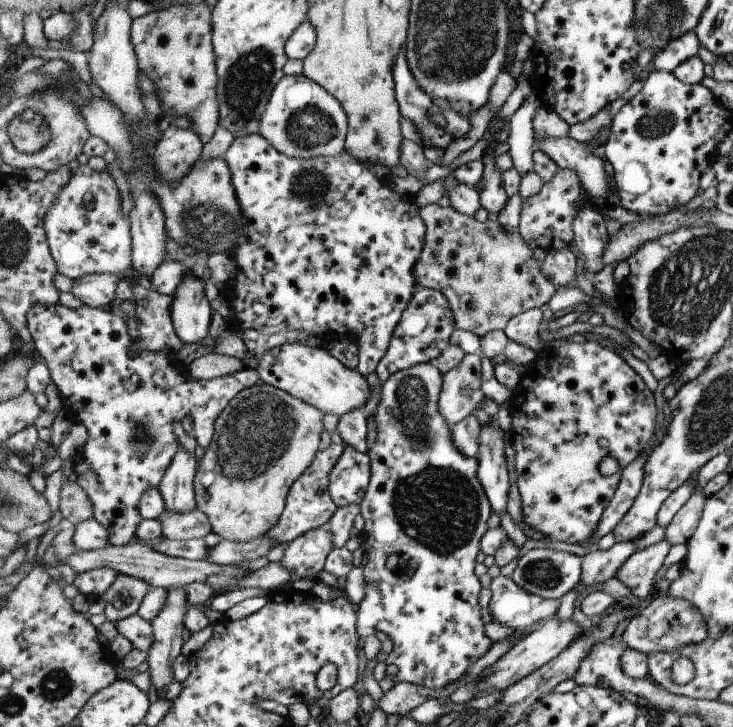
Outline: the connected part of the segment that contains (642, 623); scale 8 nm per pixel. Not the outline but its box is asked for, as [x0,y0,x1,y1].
[622,593,707,654]

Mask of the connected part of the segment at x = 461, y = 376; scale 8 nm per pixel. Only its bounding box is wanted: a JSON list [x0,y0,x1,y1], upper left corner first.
[441,351,485,427]

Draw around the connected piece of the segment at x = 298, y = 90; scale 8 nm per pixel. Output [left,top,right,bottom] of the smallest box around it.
[261,75,348,158]

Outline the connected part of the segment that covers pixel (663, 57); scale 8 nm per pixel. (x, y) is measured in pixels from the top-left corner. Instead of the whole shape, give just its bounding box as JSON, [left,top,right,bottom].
[654,30,701,73]

